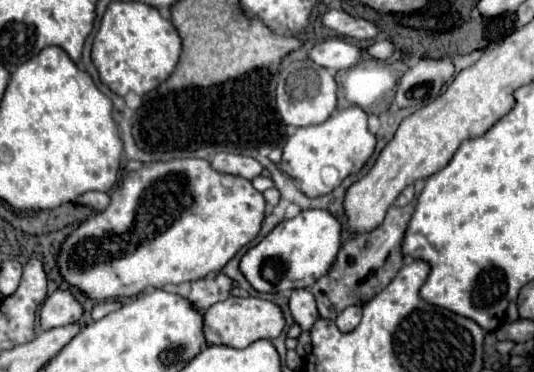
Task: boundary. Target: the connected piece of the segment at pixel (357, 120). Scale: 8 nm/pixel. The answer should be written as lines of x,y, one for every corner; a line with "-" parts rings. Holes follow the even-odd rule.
350,106
346,110
336,110
322,124
296,126
296,132
288,138
284,146
280,170
298,180
306,196
322,196
330,194
348,176
358,174
372,156
374,148
376,136
368,130
368,114
358,106
-
330,168
334,168
338,176
330,176

